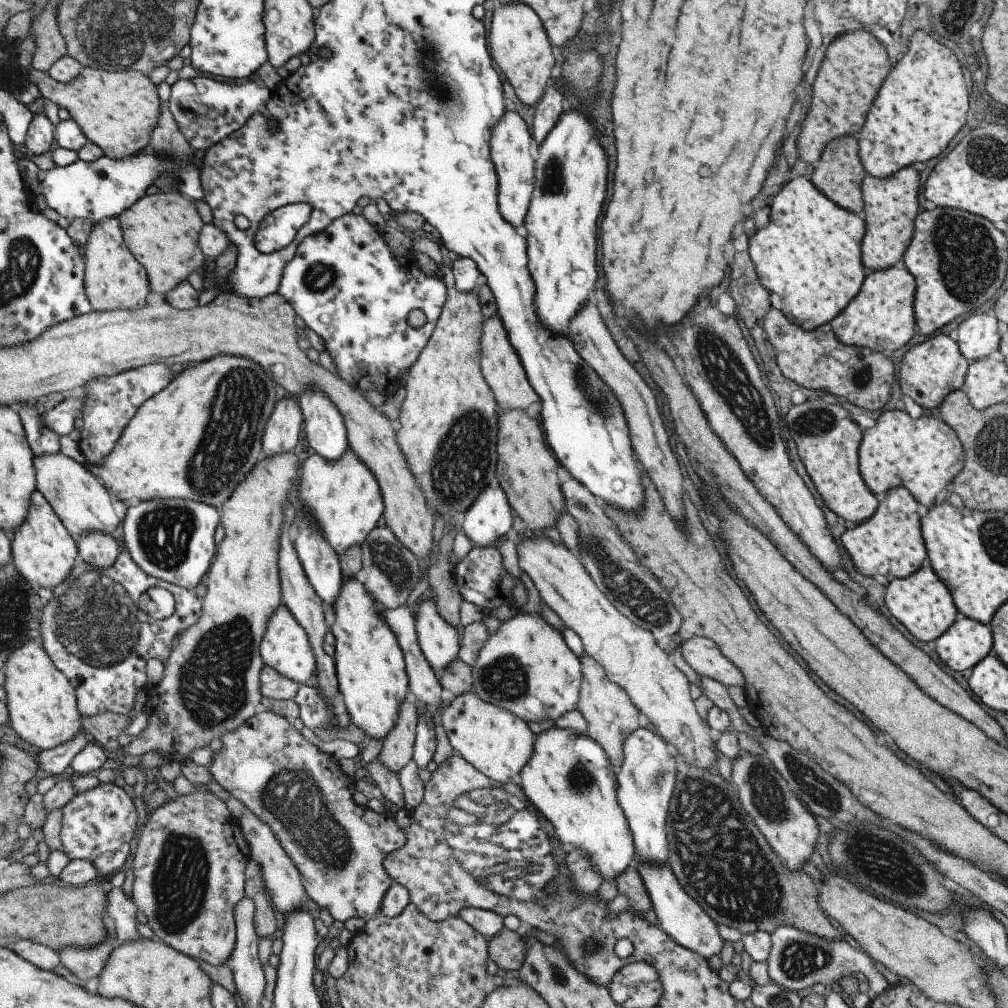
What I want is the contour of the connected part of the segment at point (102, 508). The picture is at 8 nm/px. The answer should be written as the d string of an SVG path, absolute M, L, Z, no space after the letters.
M62 452L33 456L33 462L35 463L37 490L50 503L52 510L66 526L66 530L76 543L86 532L102 532L111 535L118 528L121 520L112 506L110 492L86 466Z

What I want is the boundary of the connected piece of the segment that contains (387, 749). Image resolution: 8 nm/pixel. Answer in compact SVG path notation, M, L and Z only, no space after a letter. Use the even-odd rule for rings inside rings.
M404 700L400 704L400 712L394 728L383 740L382 749L377 758L380 764L384 764L394 774L399 774L413 758L418 717L417 704Z

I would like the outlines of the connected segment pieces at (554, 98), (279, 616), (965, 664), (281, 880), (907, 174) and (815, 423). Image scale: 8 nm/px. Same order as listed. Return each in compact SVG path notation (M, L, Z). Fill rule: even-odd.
M550 86L535 106L532 138L538 142L538 146L546 140L548 132L554 128L560 114L562 114L563 94L557 86Z
M278 606L270 620L266 622L266 632L260 642L260 652L264 664L278 670L282 676L302 685L313 682L316 675L316 658L308 634L286 606Z
M961 615L935 642L942 664L956 672L973 669L990 654L994 644L990 625Z
M253 813L249 816L243 815L238 818L237 821L239 822L242 836L244 836L250 847L251 858L256 859L258 866L260 866L265 890L270 896L274 908L276 908L278 912L282 912L284 916L290 914L290 912L294 912L294 910L305 908L307 904L306 900L308 900L309 896L306 894L304 882L302 882L302 875L298 867L292 862L292 859L286 854L284 848L282 848L282 844L278 842L274 830L264 824L264 822Z
M912 165L902 168L888 178L866 176L862 183L863 212L866 232L861 242L861 258L867 272L888 270L902 264L906 248L910 244L914 232L914 219L918 216L918 192L920 190L920 176Z
M807 399L800 406L790 408L790 412L786 414L786 424L788 424L788 430L792 430L792 440L796 443L798 454L817 488L816 496L819 501L840 518L862 524L874 516L880 497L866 486L860 474L859 446L863 431L849 418L849 415L842 405L830 404L825 399Z

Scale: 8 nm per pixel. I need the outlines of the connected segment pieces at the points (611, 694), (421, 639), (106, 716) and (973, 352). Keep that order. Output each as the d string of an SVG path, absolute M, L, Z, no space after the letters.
M589 654L580 656L582 667L582 684L580 686L580 700L577 708L588 722L587 734L598 742L604 749L608 760L614 768L619 768L623 761L623 744L626 738L643 724L643 719L628 694L608 680L602 666Z
M431 593L421 601L414 618L418 644L430 668L439 675L448 669L450 662L459 658L460 638L458 630L438 614Z
M104 712L96 716L82 716L82 726L91 739L98 743L109 755L118 755L121 748L118 743L120 734L127 724L132 722L124 715Z
M982 313L966 318L956 328L960 352L967 361L982 360L1000 348L998 320L992 313Z

